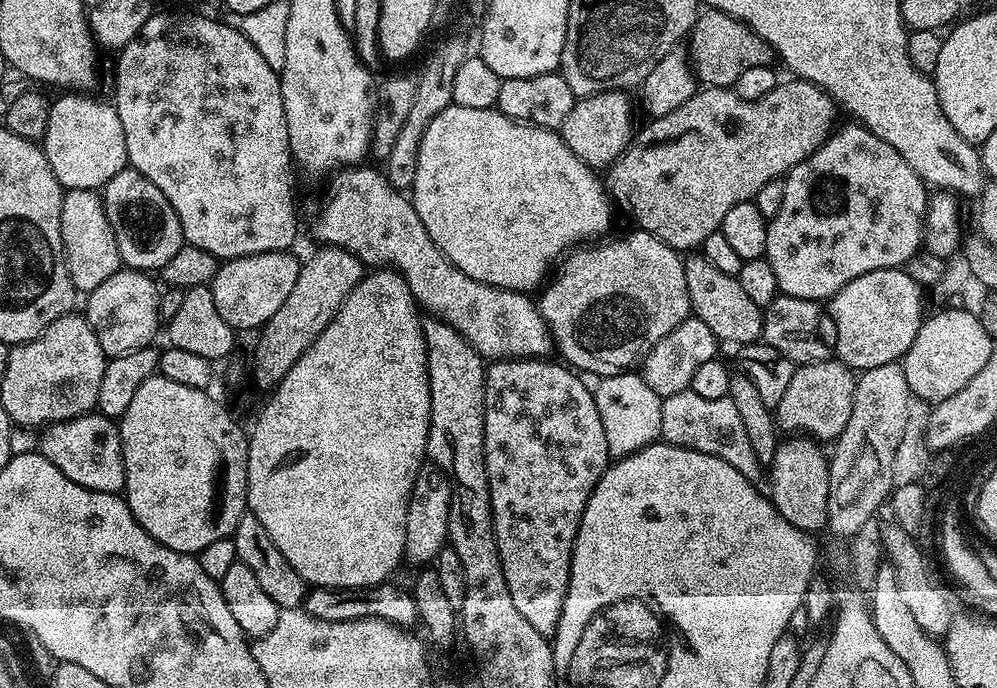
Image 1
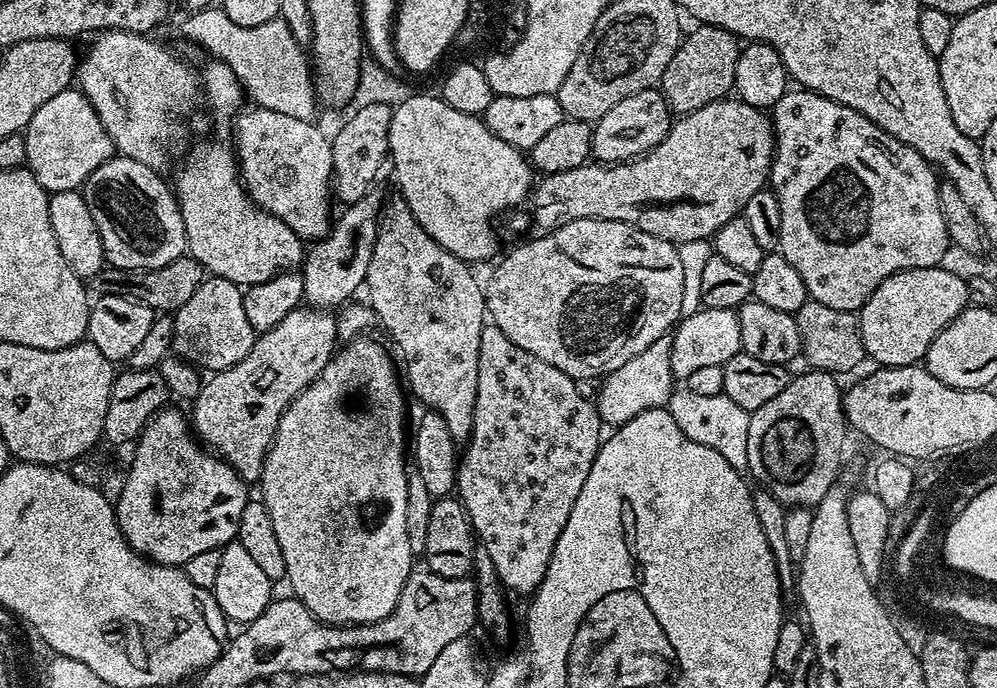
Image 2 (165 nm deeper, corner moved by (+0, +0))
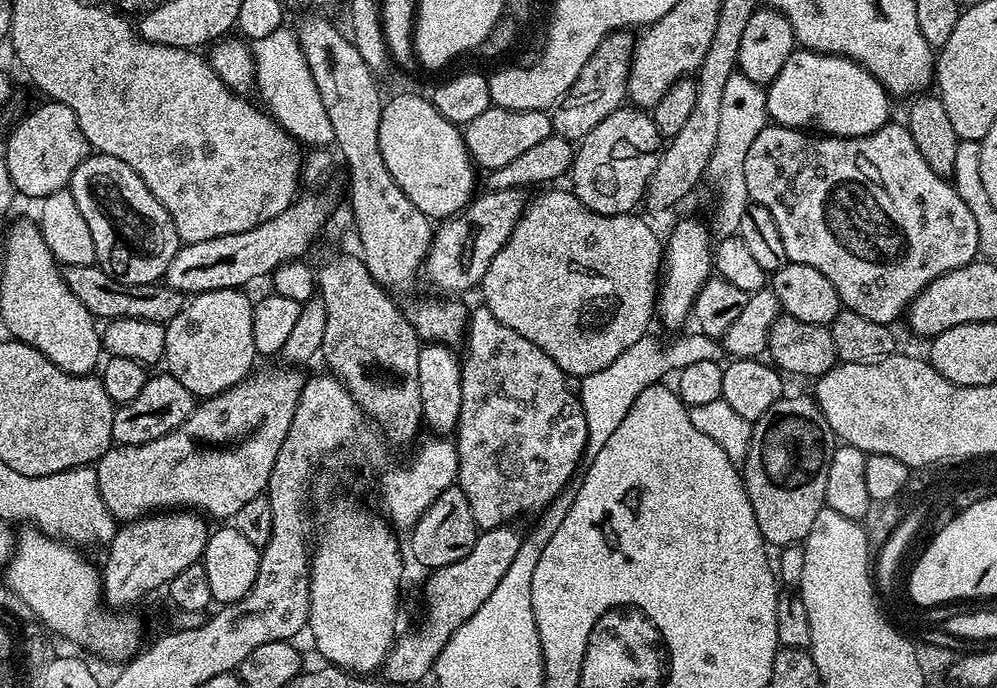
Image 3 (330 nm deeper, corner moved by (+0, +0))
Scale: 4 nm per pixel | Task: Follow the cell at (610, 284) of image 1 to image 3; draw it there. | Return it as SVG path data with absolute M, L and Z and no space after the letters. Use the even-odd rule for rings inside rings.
M571 191L565 192L544 192L541 196L531 197L530 203L525 207L523 216L516 223L516 228L510 234L506 246L494 254L490 266L486 270L482 281L484 288L483 303L502 322L502 326L510 326L522 338L530 338L534 346L541 348L546 355L554 358L554 362L569 378L583 378L610 366L612 362L623 351L626 351L638 342L639 339L647 337L648 323L654 320L654 313L658 308L658 285L662 279L662 240L656 237L656 232L644 220L639 220L639 215L629 214L627 216L603 216L592 212L580 203L580 200Z

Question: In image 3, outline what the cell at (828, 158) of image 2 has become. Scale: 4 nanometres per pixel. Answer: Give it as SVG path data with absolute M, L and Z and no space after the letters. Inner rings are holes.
M772 122L762 130L762 134L758 134L758 138L754 138L754 143L750 145L750 150L746 153L744 173L746 174L746 190L751 203L760 204L766 210L770 210L770 218L774 218L774 226L778 226L778 234L782 234L782 246L786 246L789 261L802 266L814 266L814 270L826 274L834 290L838 290L841 305L847 311L862 314L862 318L870 318L870 322L891 325L892 320L898 319L899 316L901 319L912 299L922 289L927 288L930 282L934 282L934 278L973 263L980 251L978 224L974 222L974 216L969 207L959 197L952 182L934 174L934 170L926 166L926 158L922 158L918 146L914 146L914 138L903 123L886 123L878 131L865 136L830 136L816 135L808 130L787 128Z

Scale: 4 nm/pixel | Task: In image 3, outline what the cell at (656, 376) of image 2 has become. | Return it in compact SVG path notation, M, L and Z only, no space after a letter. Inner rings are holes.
M739 70L732 72L722 93L718 142L714 146L714 154L710 158L706 173L706 180L716 187L715 235L717 237L731 236L740 231L742 214L746 214L750 203L744 173L746 153L754 143L754 138L758 138L758 134L762 134L762 130L768 127L769 123L767 91L753 82L746 73Z

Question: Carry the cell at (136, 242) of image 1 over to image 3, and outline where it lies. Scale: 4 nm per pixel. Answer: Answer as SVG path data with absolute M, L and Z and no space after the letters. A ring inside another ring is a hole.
M90 154L74 170L70 190L74 194L74 202L78 202L78 210L82 210L82 218L86 218L86 226L90 226L90 234L94 238L96 264L110 278L123 284L155 284L161 279L170 266L170 258L180 248L182 243L176 232L170 214L150 194L150 186L142 182L140 175L126 162L113 156Z

